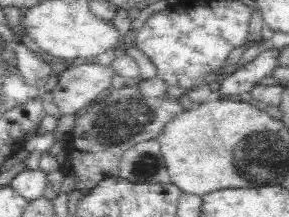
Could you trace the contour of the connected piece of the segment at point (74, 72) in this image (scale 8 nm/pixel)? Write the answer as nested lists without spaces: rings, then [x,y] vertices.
[[[83,63],[67,69],[59,75],[52,91],[53,102],[61,114],[74,115],[88,107],[101,93],[112,87],[114,73],[102,63]]]

